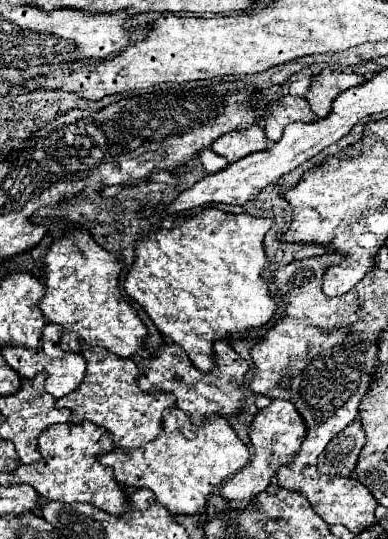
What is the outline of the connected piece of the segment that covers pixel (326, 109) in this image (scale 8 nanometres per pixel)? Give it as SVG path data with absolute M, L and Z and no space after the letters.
M325 69L321 75L313 79L313 85L307 93L307 101L317 115L317 119L325 119L331 113L331 103L337 99L339 93L351 87L363 85L367 79L357 73L339 73Z

